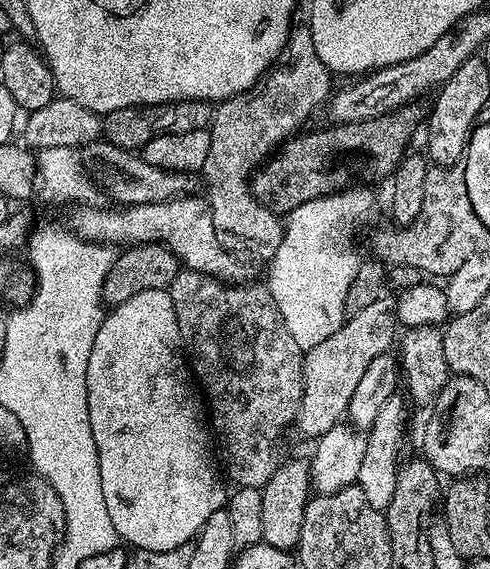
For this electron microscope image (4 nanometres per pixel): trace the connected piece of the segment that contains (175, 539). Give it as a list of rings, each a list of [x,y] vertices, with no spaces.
[[[169,290],[135,291],[127,294],[123,299],[126,300],[111,315],[109,312],[103,318],[100,329],[96,333],[96,341],[92,341],[92,353],[88,357],[88,373],[86,374],[88,417],[92,425],[92,437],[96,441],[104,502],[107,503],[108,513],[112,516],[112,525],[116,525],[119,540],[140,551],[167,551],[191,542],[204,525],[204,521],[208,521],[208,517],[212,517],[212,513],[225,508],[228,502],[228,491],[227,488],[222,488],[223,480],[220,478],[219,464],[218,467],[214,464],[214,451],[210,448],[211,428],[208,426],[207,412],[204,410],[204,399],[192,378],[192,371],[188,366],[187,356],[184,354],[180,325],[176,321],[176,308],[172,305]]]

